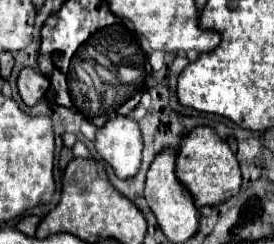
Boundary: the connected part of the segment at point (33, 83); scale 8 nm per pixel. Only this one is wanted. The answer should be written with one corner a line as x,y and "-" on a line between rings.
24,68
18,76
18,94
22,102
30,108
44,98
48,88
50,88
50,80
32,68

